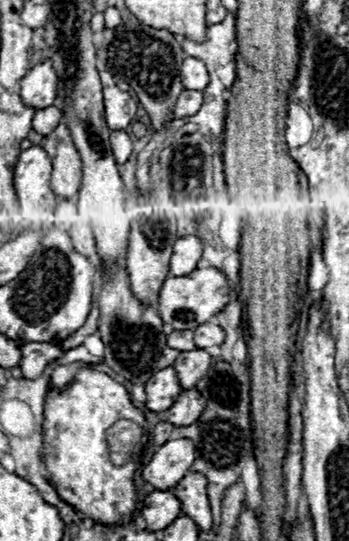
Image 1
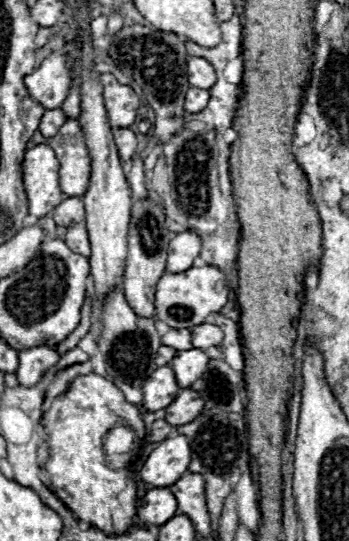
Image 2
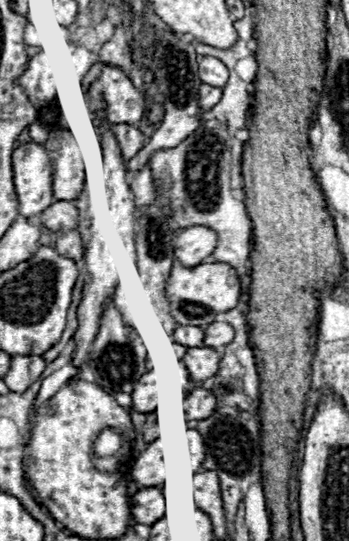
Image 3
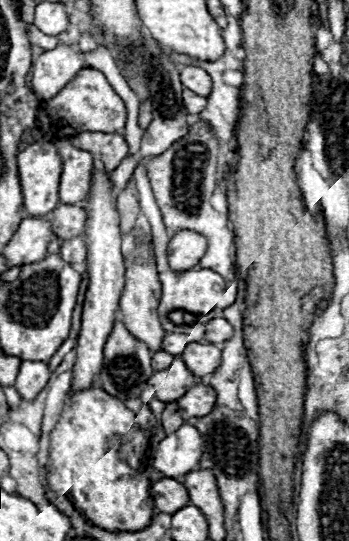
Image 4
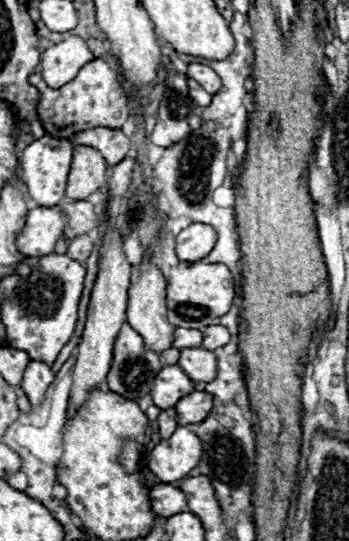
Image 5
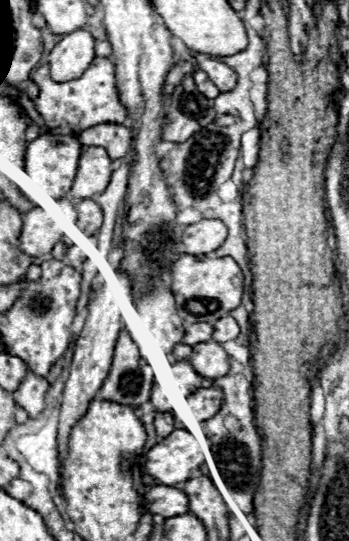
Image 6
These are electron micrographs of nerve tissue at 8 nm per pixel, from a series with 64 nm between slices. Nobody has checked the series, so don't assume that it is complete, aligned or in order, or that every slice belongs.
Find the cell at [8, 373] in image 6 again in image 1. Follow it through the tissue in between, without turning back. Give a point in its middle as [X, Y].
[6, 352]

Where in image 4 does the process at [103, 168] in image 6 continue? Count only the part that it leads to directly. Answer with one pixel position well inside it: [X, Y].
[77, 165]

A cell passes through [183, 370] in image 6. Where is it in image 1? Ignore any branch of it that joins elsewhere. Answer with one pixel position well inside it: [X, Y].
[163, 388]

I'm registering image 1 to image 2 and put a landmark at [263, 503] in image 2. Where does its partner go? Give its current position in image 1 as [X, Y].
[269, 502]

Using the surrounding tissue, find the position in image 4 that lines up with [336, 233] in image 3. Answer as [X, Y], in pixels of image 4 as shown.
[328, 230]

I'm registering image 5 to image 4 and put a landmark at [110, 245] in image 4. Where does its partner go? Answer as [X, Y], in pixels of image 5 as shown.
[116, 239]

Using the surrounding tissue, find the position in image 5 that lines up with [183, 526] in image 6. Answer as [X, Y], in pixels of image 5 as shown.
[184, 525]

